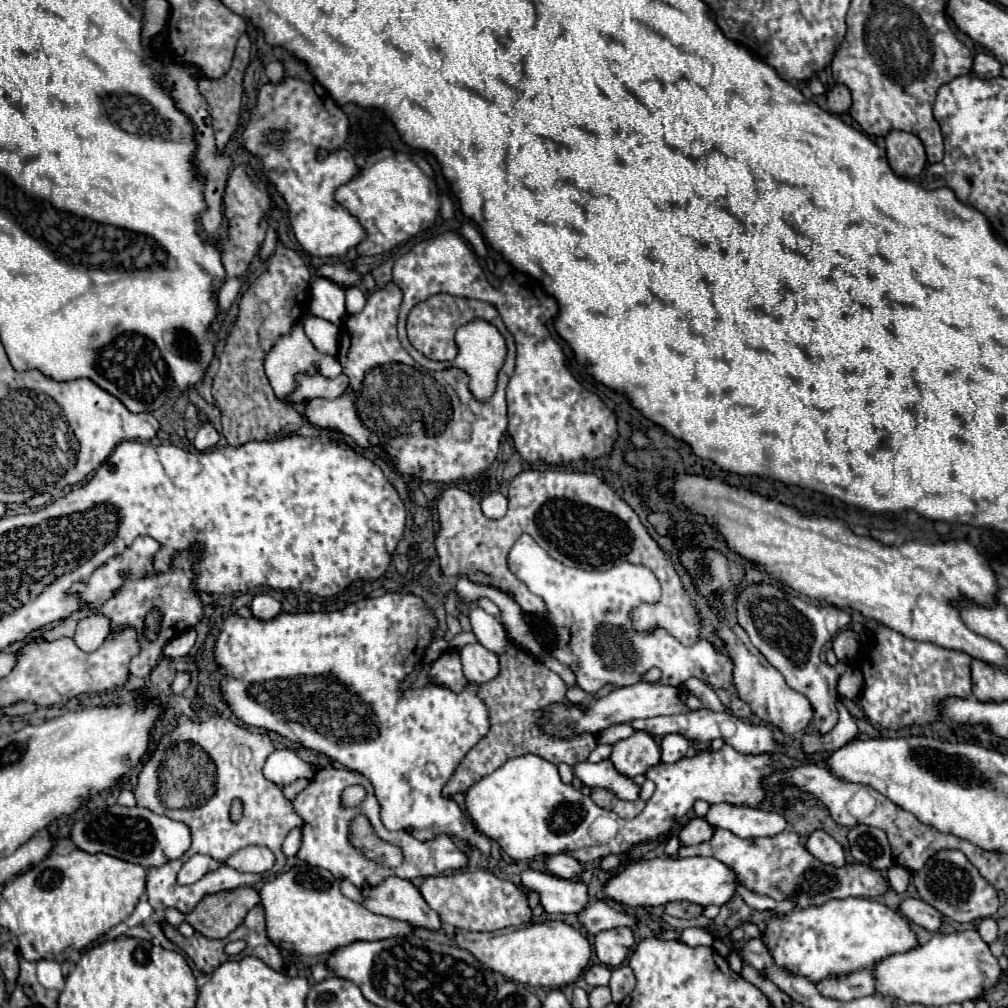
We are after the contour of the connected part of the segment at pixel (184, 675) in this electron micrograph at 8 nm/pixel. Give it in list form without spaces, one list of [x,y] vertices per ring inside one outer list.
[[[186,671],[178,673],[171,685],[171,694],[184,691],[190,684],[191,673]]]

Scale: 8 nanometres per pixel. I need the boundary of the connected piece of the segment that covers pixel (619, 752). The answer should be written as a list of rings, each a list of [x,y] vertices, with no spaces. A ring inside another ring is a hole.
[[[634,730],[632,736],[618,740],[612,746],[610,760],[614,762],[618,772],[626,776],[638,776],[646,774],[660,762],[660,750],[648,732]]]

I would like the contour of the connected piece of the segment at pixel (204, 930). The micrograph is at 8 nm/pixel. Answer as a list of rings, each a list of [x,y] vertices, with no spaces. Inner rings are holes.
[[[250,886],[210,894],[196,904],[186,922],[208,938],[226,938],[256,904],[260,904],[260,894]]]

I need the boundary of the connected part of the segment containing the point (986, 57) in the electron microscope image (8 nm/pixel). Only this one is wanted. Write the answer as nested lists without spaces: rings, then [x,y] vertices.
[[[978,54],[974,58],[974,66],[972,66],[972,72],[982,78],[982,80],[988,80],[988,78],[996,78],[1000,76],[1000,68],[1002,64],[992,56],[992,54]]]

